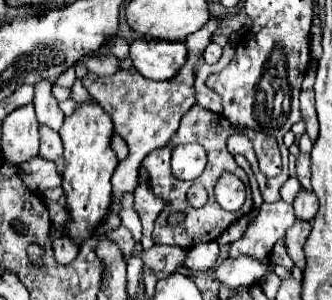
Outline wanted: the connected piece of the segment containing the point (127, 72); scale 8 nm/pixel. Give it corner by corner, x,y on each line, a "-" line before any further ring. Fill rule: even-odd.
209,19
203,29
191,33
185,39
185,43
187,43
187,63
183,65
183,71
179,71
179,75
175,79
151,81
147,77
139,75
139,71
135,71
135,69
121,69
119,73
115,73
111,77
97,77
95,73
87,73
83,77
83,87
111,115
115,131
129,145
129,155
123,161
119,161
119,165
113,173
113,179
111,179
111,183
113,183
113,215
111,215
111,219
107,219
97,229
97,235
105,235
107,231
121,225
121,219
117,215
119,213
119,197
127,191
135,191
139,167
141,167
141,161
145,159
145,155
149,155
151,151
155,151
159,147
165,147
173,139
175,131
179,129
181,117
195,103
193,69
195,69
195,65
197,65
197,61
203,53
203,47
207,47
207,43
211,43
211,35
217,31
221,21
223,19

